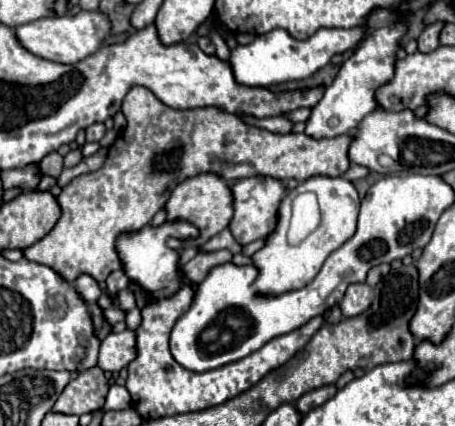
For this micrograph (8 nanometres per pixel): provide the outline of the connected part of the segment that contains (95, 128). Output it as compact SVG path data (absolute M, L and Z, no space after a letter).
M93 123L85 131L87 131L87 141L101 141L105 137L107 129L105 129L103 123Z

